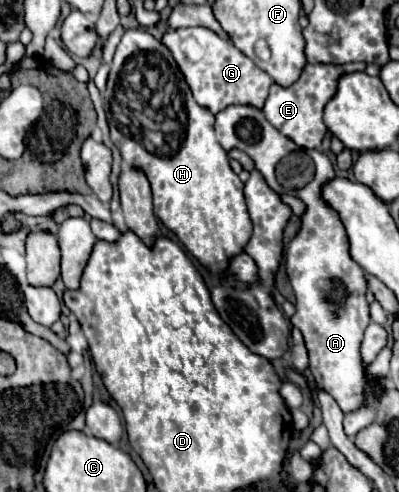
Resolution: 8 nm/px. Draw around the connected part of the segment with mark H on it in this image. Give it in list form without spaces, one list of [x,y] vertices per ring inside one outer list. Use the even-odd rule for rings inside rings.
[[[138,28],[138,30],[126,30],[126,32],[124,32],[124,36],[122,36],[122,40],[120,40],[118,48],[116,48],[116,54],[114,54],[112,66],[110,66],[110,76],[108,76],[108,88],[106,88],[106,92],[104,92],[104,104],[106,104],[104,108],[106,108],[106,112],[108,112],[106,116],[108,116],[108,124],[110,124],[110,138],[112,138],[114,146],[116,146],[118,150],[120,150],[120,154],[122,154],[122,160],[124,160],[124,162],[126,162],[126,164],[128,164],[130,168],[140,168],[140,170],[142,170],[142,172],[146,174],[148,182],[150,182],[150,188],[152,188],[152,198],[154,198],[154,214],[156,214],[156,216],[160,218],[160,222],[162,222],[162,224],[164,224],[164,226],[166,226],[168,230],[172,230],[172,232],[174,232],[174,234],[178,236],[178,240],[180,240],[180,242],[182,242],[182,244],[186,246],[186,250],[188,250],[188,252],[192,252],[192,256],[194,256],[194,258],[198,258],[198,260],[200,260],[200,264],[204,264],[204,266],[206,266],[206,268],[208,268],[210,272],[214,272],[216,276],[224,276],[224,270],[226,270],[226,266],[228,266],[228,260],[230,260],[230,258],[234,258],[234,254],[240,254],[240,252],[244,250],[244,246],[246,246],[246,242],[250,240],[250,234],[252,234],[252,222],[250,222],[250,216],[248,216],[248,210],[246,210],[246,202],[244,202],[244,192],[242,192],[242,190],[244,190],[244,184],[242,184],[242,182],[240,182],[240,178],[238,178],[238,176],[236,176],[236,174],[232,172],[232,168],[230,168],[230,164],[228,164],[228,154],[226,154],[226,150],[224,150],[224,148],[222,148],[222,146],[218,144],[218,140],[216,140],[216,134],[214,134],[214,114],[210,114],[210,110],[206,110],[206,108],[202,108],[202,106],[198,106],[198,104],[196,104],[196,100],[194,100],[194,96],[192,96],[192,92],[190,92],[190,88],[188,88],[188,84],[186,84],[186,80],[184,80],[184,76],[182,76],[180,68],[176,66],[176,62],[174,62],[172,54],[170,54],[170,50],[168,50],[166,46],[162,46],[162,42],[160,42],[158,38],[154,38],[154,36],[150,34],[150,32],[146,32],[144,28]],[[140,52],[142,52],[142,54],[146,54],[146,58],[148,58],[148,64],[150,64],[152,68],[158,68],[158,70],[160,70],[160,76],[162,76],[162,80],[158,80],[158,82],[164,82],[164,86],[162,86],[162,92],[164,92],[164,94],[162,94],[162,96],[168,96],[168,100],[162,100],[162,102],[160,102],[160,106],[158,106],[158,110],[154,112],[154,116],[146,116],[146,114],[142,114],[142,112],[140,112],[140,114],[134,114],[134,110],[132,110],[132,114],[130,114],[130,110],[126,110],[126,108],[122,108],[122,110],[120,110],[120,106],[124,106],[124,104],[122,104],[122,102],[118,102],[118,100],[116,100],[116,96],[114,96],[114,94],[116,94],[116,84],[120,82],[120,72],[124,70],[124,62],[126,62],[124,58],[134,58],[134,56],[136,56],[136,54],[140,54]]]

